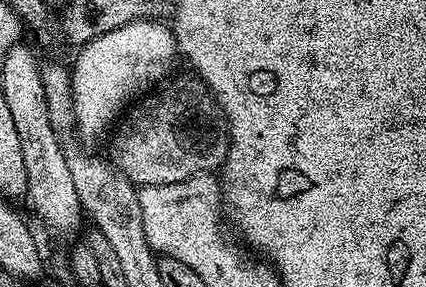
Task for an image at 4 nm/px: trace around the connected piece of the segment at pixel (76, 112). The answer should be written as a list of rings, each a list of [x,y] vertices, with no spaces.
[[[142,19],[91,39],[76,53],[69,78],[73,92],[72,120],[79,128],[93,133],[108,121],[116,122],[126,107],[132,106],[142,94],[164,82],[167,77],[165,72],[179,50],[172,28],[164,20]]]

